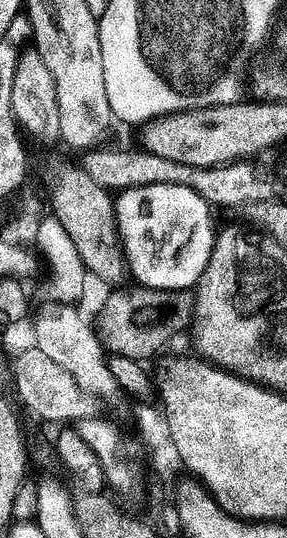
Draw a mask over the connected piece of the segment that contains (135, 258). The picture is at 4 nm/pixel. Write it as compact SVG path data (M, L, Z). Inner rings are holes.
M161 184L155 185L155 248L126 248L124 249L124 259L127 262L128 271L130 275L134 275L135 282L144 288L148 288L151 291L160 292L173 292L173 291L190 291L194 289L201 277L204 276L205 270L208 268L209 259L212 258L212 252L215 249L215 242L217 239L217 227L215 228L215 222L213 220L213 208L212 206L200 196L199 193L185 188L185 186Z

